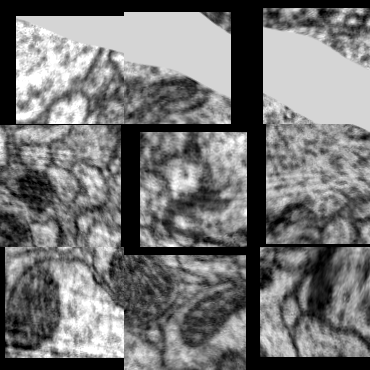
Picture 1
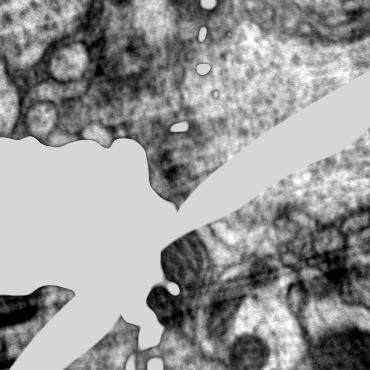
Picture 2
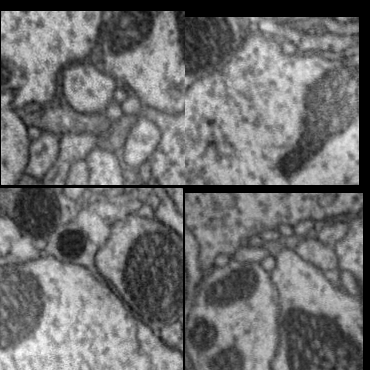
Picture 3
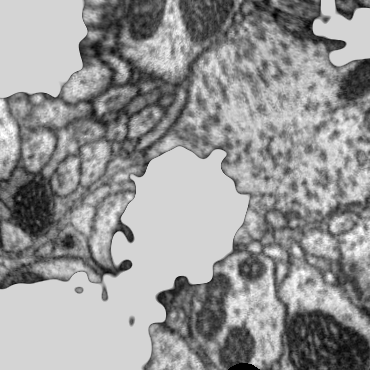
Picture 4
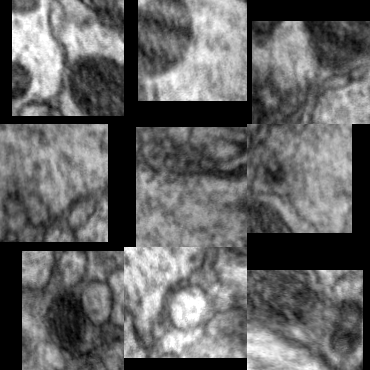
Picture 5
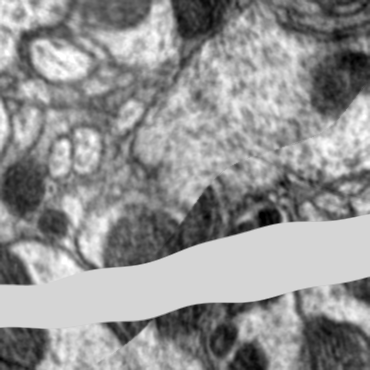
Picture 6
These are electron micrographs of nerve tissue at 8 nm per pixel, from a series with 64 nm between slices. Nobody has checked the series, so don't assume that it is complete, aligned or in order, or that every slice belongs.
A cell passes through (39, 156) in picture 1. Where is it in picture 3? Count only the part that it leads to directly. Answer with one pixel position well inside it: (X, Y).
(43, 155)

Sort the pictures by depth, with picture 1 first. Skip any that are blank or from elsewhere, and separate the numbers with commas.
1, 2, 5, 4, 6, 3

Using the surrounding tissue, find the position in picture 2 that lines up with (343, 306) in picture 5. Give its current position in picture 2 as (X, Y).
(224, 294)

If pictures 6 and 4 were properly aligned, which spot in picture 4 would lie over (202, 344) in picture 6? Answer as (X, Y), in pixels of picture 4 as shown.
(187, 328)

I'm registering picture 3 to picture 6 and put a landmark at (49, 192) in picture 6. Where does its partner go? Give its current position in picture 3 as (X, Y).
(66, 212)

